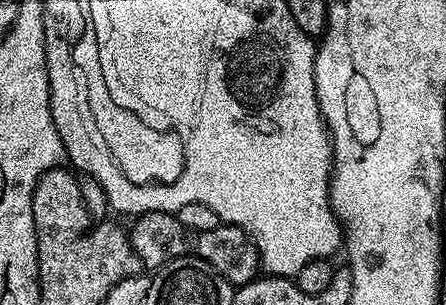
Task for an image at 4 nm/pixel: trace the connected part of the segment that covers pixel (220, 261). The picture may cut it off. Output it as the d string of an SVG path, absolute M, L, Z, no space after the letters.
M145 212L129 228L131 245L144 269L162 268L170 260L181 256L195 256L198 260L209 262L231 283L232 286L248 284L260 275L259 251L245 233L231 224L220 223L219 227L204 232L189 232L183 229L178 215L170 212Z

